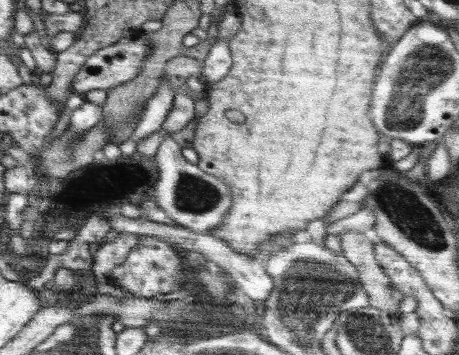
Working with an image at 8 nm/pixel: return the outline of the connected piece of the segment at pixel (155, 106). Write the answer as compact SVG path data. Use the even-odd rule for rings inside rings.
M162 75L159 79L159 88L147 101L142 120L133 131L136 142L150 137L152 133L161 129L161 124L163 120L166 119L166 114L168 114L170 108L172 108L175 94L176 92L174 92L172 86L170 86L170 80L166 80L164 75Z

